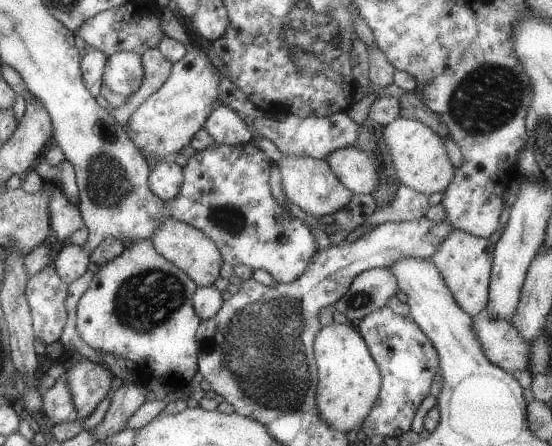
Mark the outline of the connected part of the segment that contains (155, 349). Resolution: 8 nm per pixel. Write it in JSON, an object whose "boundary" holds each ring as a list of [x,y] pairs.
{"boundary":[[[150,240],[132,241],[124,252],[93,274],[88,290],[76,306],[76,328],[84,340],[98,353],[114,354],[134,362],[138,369],[150,368],[154,379],[172,386],[188,386],[196,376],[196,334],[202,320],[196,315],[193,295],[197,285],[178,266],[160,256]]]}

